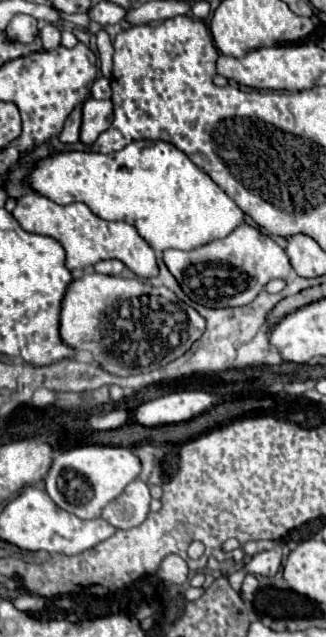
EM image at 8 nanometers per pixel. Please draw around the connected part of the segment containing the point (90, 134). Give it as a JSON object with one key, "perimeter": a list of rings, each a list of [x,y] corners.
{"perimeter":[[[88,99],[82,105],[82,129],[80,129],[80,141],[84,145],[92,145],[102,131],[110,127],[112,121],[112,101],[98,101]]]}

